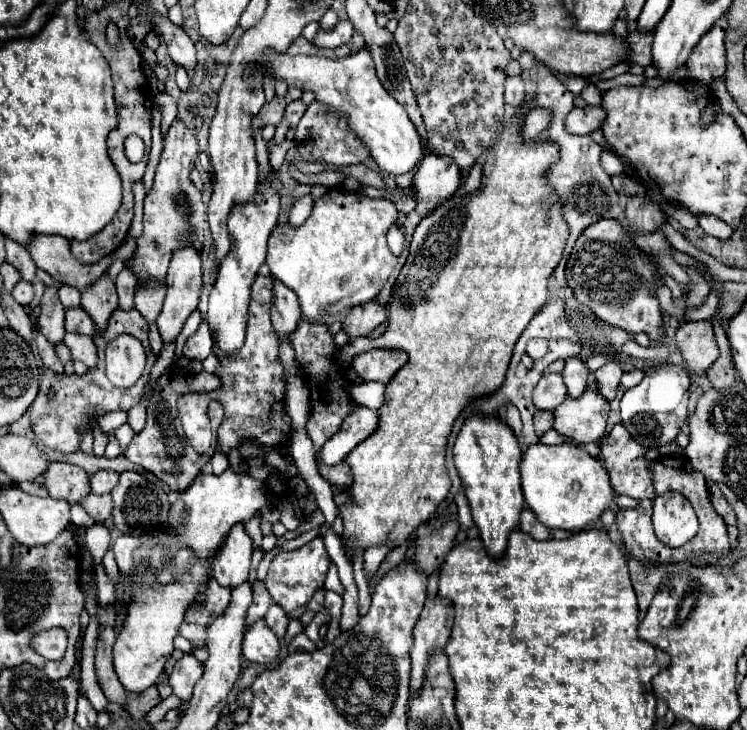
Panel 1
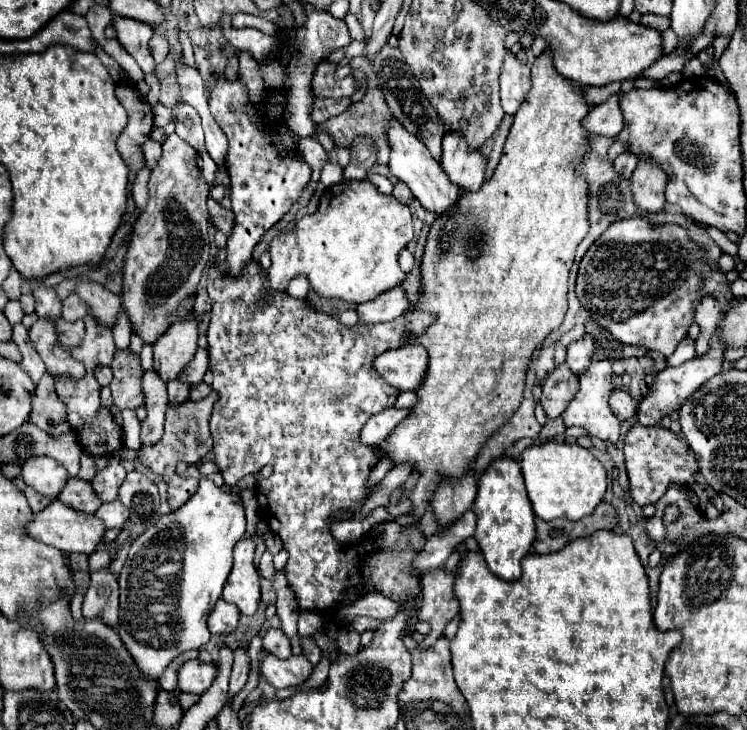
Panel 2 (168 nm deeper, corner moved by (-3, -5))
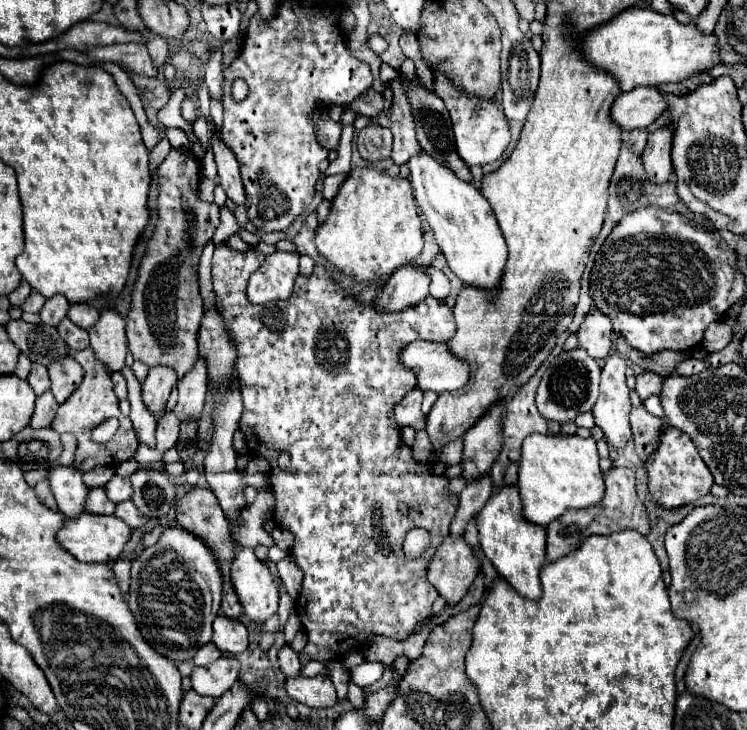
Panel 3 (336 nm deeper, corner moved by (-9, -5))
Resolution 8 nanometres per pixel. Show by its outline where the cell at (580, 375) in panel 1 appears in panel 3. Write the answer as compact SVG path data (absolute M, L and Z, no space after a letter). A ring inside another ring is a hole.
M593 311L577 331L579 347L587 351L593 359L605 359L613 341L611 341L611 321L601 311Z

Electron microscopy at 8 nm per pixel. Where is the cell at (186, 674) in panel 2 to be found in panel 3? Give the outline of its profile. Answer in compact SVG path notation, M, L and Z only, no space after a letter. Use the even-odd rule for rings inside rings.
M219 657L215 663L207 667L193 667L191 683L193 683L193 691L197 691L199 695L219 697L225 691L229 691L229 687L233 687L237 677L239 677L237 659Z

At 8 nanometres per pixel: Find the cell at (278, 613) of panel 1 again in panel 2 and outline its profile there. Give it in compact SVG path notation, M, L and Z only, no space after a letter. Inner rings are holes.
M269 629L263 637L263 651L269 651L271 655L287 659L291 655L291 645L287 635L281 629Z

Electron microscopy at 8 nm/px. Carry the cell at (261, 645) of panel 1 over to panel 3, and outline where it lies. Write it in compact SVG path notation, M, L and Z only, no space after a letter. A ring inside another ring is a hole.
M303 675L287 677L285 689L287 689L291 699L301 701L303 705L315 707L315 709L333 707L335 701L337 701L335 687L333 687L331 679L323 677L323 675L317 675L317 677L303 677Z

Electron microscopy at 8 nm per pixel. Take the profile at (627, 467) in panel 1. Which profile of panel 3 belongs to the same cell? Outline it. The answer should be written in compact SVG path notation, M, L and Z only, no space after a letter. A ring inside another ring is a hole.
M665 427L659 433L659 445L645 461L645 471L649 477L649 495L665 509L695 503L699 497L707 495L713 485L713 477L707 471L697 447L691 443L691 437L683 435L675 427Z

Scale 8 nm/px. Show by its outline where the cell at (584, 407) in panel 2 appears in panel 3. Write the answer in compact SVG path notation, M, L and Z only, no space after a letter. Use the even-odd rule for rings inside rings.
M609 355L607 363L601 371L601 387L599 399L593 407L595 425L603 429L605 439L611 447L621 449L631 439L631 427L627 419L629 389L625 381L627 361L619 355Z

